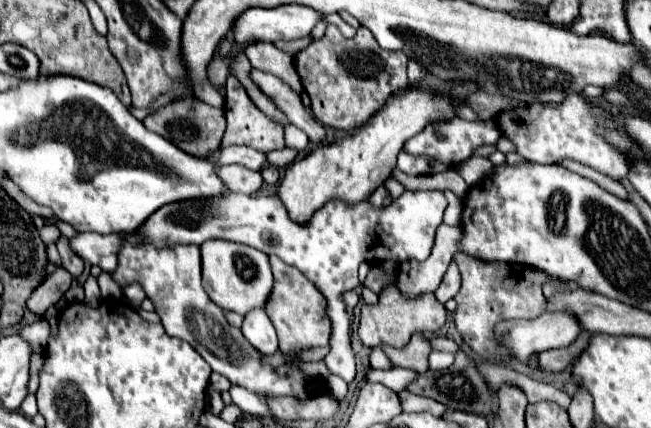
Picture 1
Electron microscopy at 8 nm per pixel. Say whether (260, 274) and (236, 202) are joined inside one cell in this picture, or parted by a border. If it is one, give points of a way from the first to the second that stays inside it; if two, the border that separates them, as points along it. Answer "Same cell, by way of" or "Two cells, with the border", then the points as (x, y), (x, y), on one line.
Two cells, with the border (200, 246), (209, 239), (226, 239), (227, 241), (255, 247), (255, 249), (267, 253), (268, 256)

